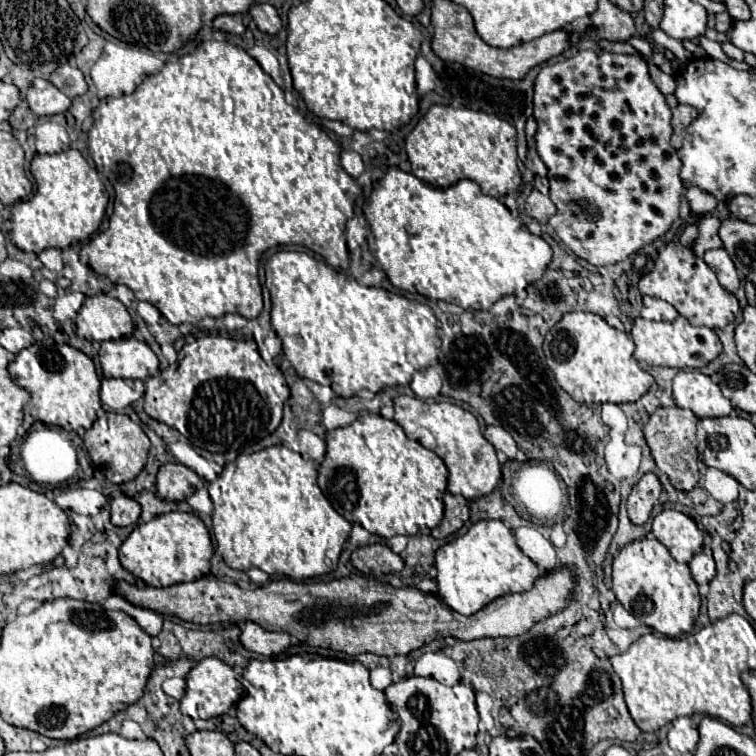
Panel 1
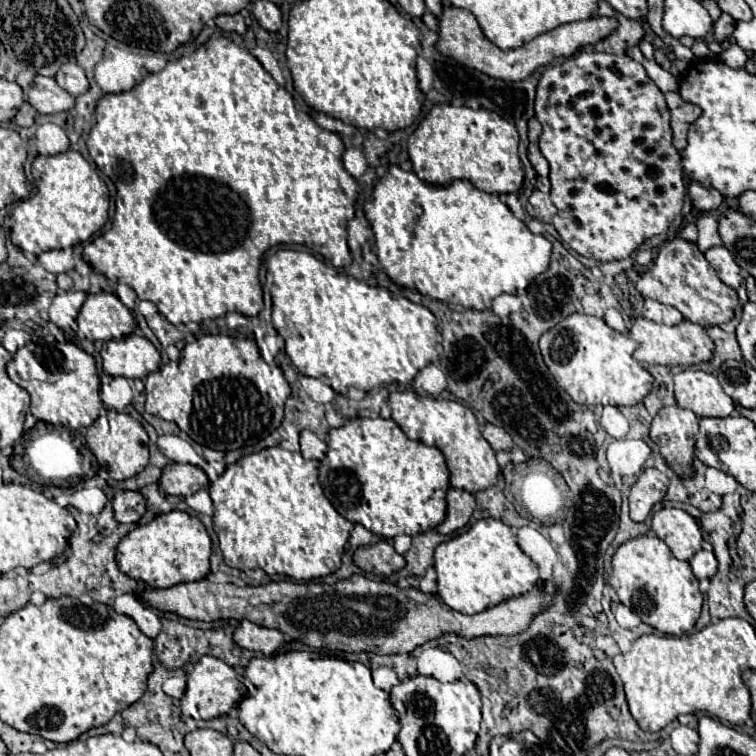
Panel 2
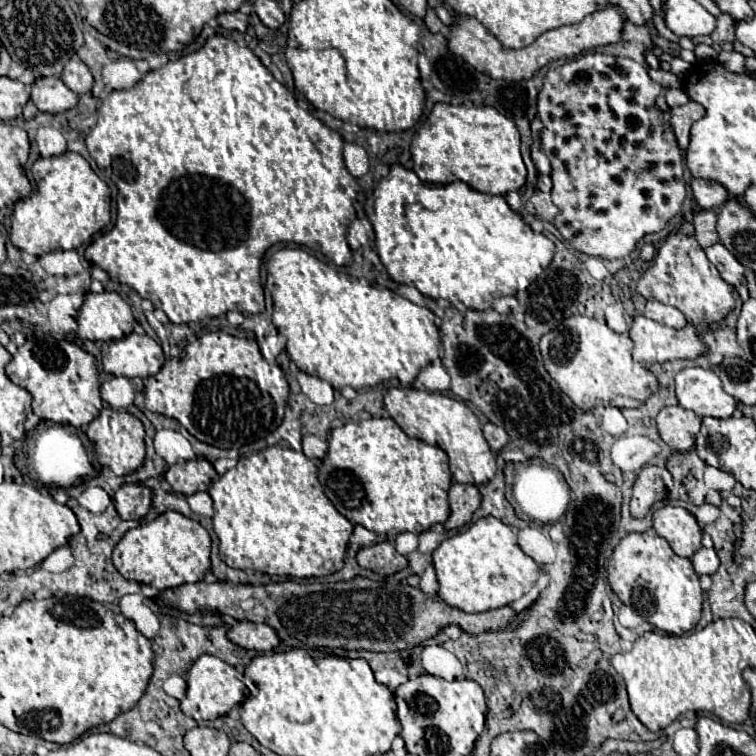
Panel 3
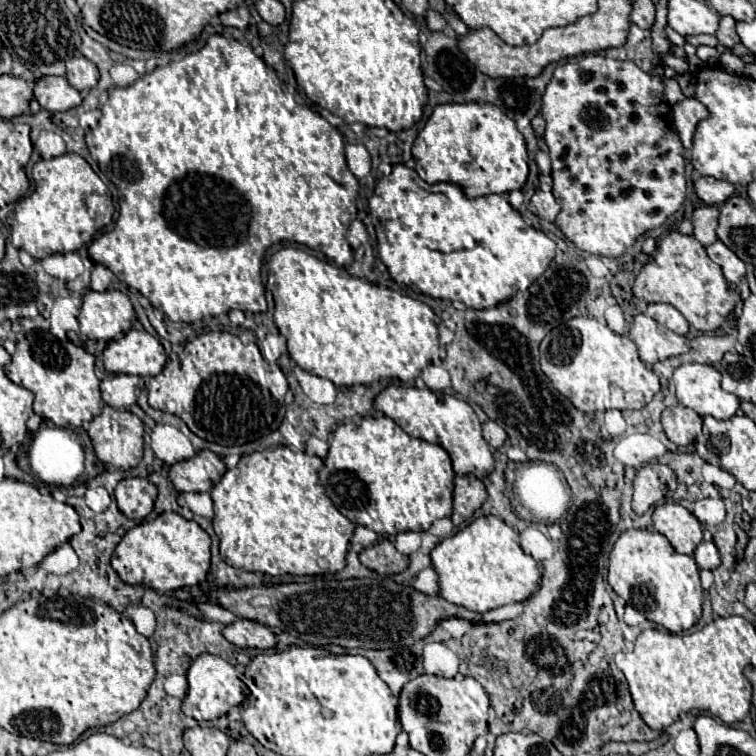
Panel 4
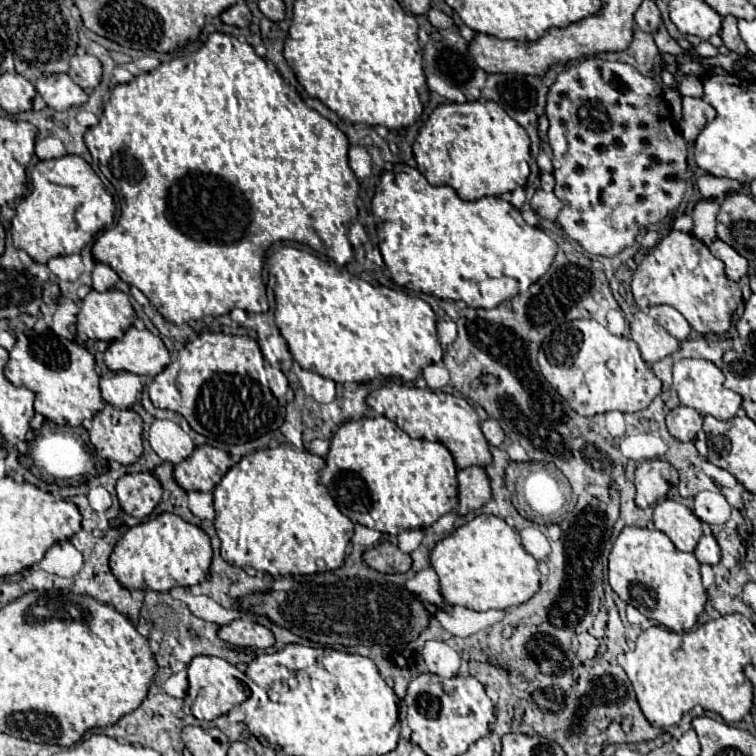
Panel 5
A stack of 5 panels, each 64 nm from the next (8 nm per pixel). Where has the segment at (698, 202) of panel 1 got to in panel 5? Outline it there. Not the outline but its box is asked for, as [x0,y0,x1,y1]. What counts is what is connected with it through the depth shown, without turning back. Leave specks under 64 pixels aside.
[698,174,740,198]

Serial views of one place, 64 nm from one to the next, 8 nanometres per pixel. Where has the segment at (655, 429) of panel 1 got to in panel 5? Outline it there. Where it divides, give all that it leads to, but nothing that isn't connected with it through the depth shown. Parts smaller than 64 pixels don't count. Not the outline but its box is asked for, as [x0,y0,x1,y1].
[666,406,702,442]

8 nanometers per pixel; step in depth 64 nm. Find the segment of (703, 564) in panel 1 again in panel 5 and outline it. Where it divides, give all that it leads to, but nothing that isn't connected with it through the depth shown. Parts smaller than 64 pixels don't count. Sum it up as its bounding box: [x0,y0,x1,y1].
[694,534,720,566]

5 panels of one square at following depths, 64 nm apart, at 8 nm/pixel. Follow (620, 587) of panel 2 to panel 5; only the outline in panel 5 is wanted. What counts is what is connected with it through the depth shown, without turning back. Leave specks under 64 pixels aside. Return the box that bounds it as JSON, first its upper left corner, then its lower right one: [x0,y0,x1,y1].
[608,526,708,632]

